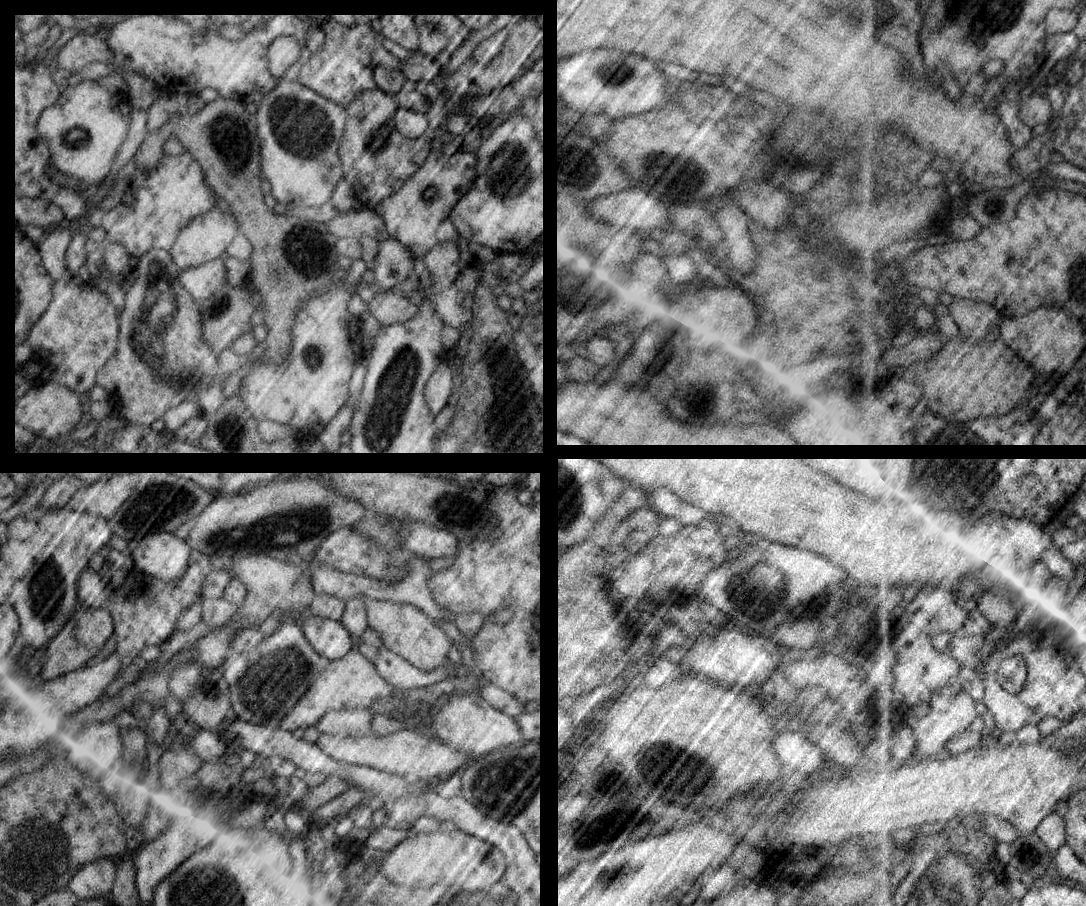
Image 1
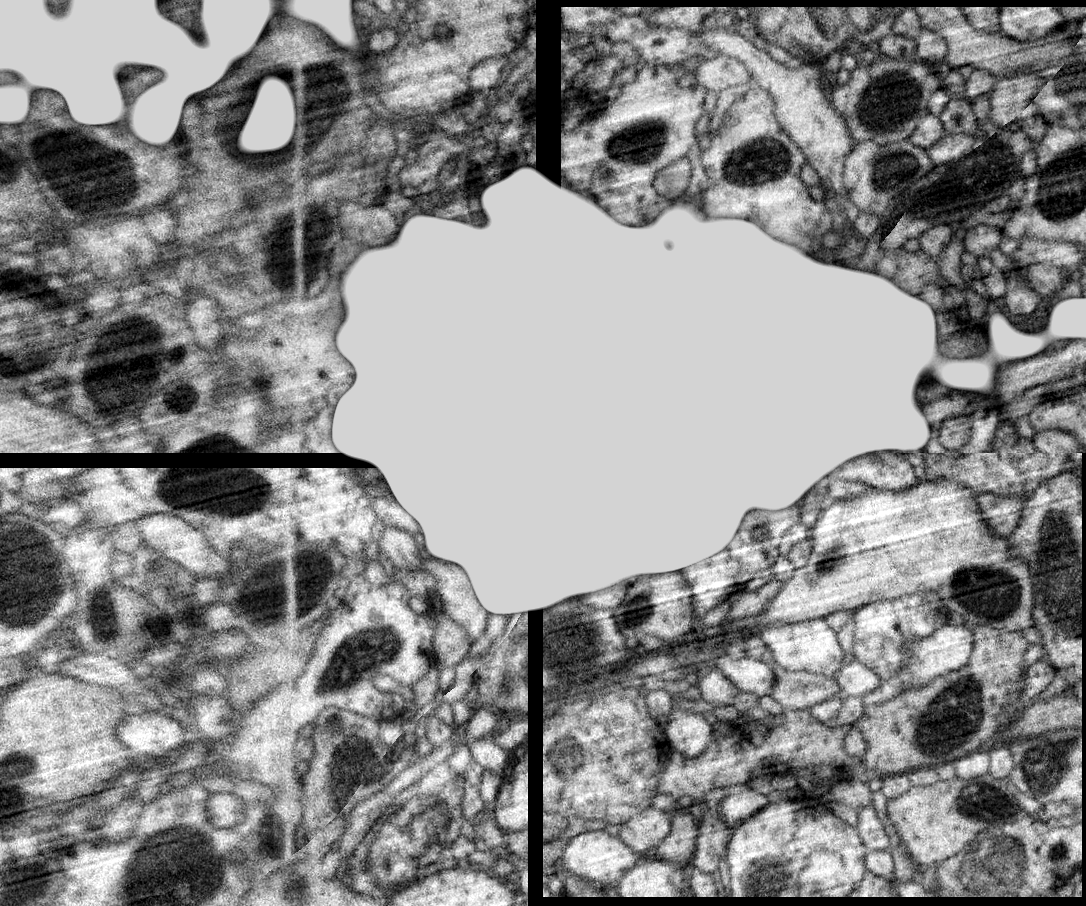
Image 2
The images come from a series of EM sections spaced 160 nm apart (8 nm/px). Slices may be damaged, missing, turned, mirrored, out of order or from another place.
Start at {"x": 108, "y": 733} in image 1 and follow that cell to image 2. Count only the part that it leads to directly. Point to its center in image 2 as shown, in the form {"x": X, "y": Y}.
{"x": 690, "y": 734}

